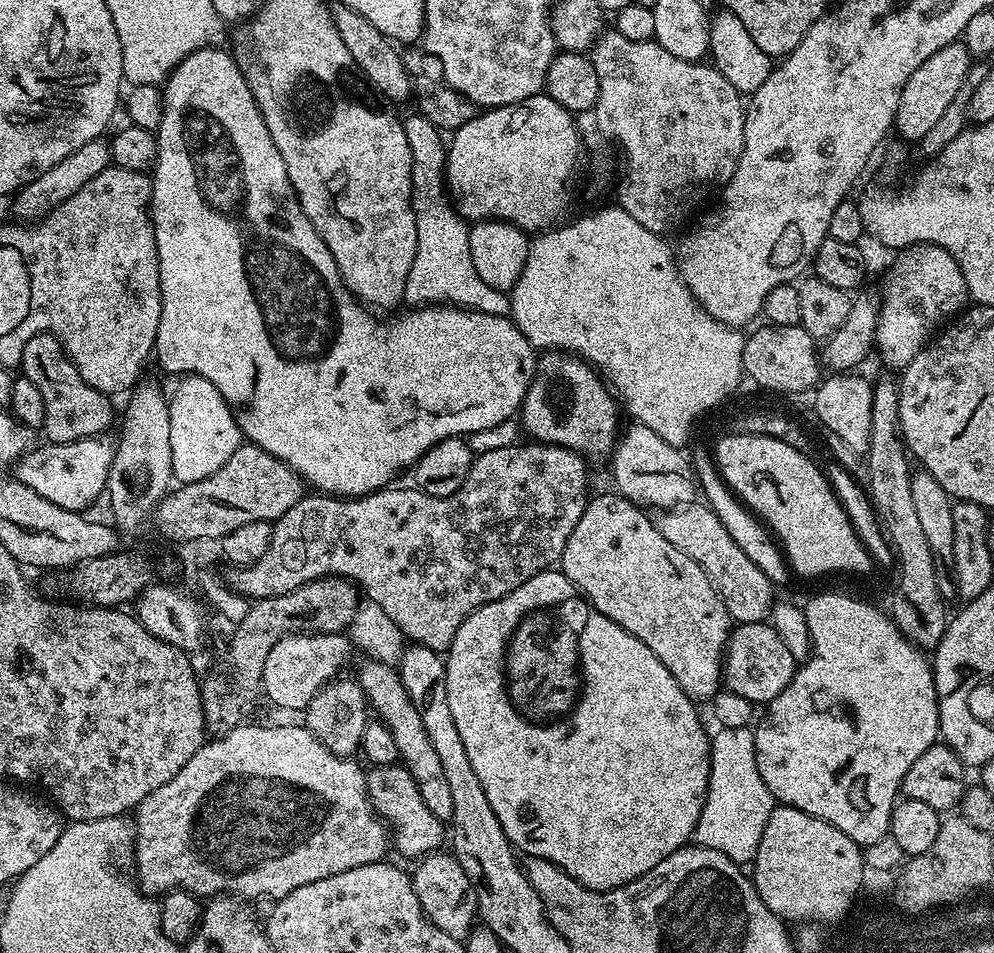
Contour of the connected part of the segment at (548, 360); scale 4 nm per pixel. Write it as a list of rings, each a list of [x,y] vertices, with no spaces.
[[[548,350],[536,361],[535,376],[520,404],[518,420],[524,423],[524,428],[532,435],[529,437],[533,441],[541,444],[557,444],[591,458],[591,456],[607,457],[616,447],[618,429],[621,427],[619,415],[621,416],[621,413],[618,411],[615,395],[592,365],[571,352]]]

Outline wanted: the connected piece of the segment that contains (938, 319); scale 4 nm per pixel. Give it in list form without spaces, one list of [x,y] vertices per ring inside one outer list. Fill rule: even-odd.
[[[917,242],[897,256],[900,257],[896,265],[884,280],[884,297],[881,295],[878,300],[874,348],[878,356],[880,352],[886,367],[902,370],[914,362],[925,343],[937,335],[941,325],[955,317],[969,303],[969,298],[966,278],[962,278],[958,262],[954,262],[944,248],[939,248],[937,244]]]

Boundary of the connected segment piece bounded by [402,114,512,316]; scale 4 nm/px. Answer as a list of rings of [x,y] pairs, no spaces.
[[[421,114],[403,117],[402,123],[406,142],[412,151],[412,213],[416,219],[416,249],[414,250],[414,260],[410,266],[410,274],[406,278],[403,303],[408,306],[455,306],[469,308],[484,314],[508,316],[512,311],[509,293],[488,286],[478,276],[470,256],[469,225],[464,217],[456,211],[449,193],[446,191],[446,144],[445,141],[440,141],[441,130]]]

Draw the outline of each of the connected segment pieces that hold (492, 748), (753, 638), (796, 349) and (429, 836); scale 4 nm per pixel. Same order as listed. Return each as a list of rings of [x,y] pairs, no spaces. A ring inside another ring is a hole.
[[[541,570],[534,578],[530,578],[530,582],[522,582],[518,590],[474,610],[474,614],[470,614],[470,618],[458,626],[458,634],[454,634],[446,653],[444,669],[450,714],[454,718],[454,727],[462,737],[462,746],[466,746],[470,766],[474,766],[474,774],[478,774],[486,802],[490,802],[490,810],[494,810],[494,818],[498,818],[506,838],[525,857],[537,856],[549,860],[582,886],[595,892],[605,892],[642,878],[642,874],[654,870],[662,858],[674,854],[674,850],[685,847],[693,839],[696,823],[706,802],[711,772],[710,736],[708,732],[704,733],[704,724],[696,713],[697,705],[682,690],[682,686],[674,682],[674,674],[670,674],[670,670],[658,662],[654,650],[650,650],[646,642],[638,642],[634,634],[622,630],[618,622],[610,622],[606,614],[592,607],[577,593],[576,587],[563,571]],[[516,708],[536,708],[534,718],[538,722],[572,720],[572,724],[540,732],[540,728],[531,728],[529,717],[523,716]]]
[[[771,623],[736,624],[731,629],[728,647],[724,650],[722,684],[727,691],[748,699],[753,706],[767,706],[793,683],[797,667],[798,662]]]
[[[764,322],[761,325],[761,328],[753,327],[753,332],[747,333],[742,350],[743,375],[747,379],[749,376],[758,387],[769,388],[772,392],[811,393],[822,379],[817,341],[800,324],[778,326]]]
[[[397,762],[369,767],[366,772],[366,790],[372,809],[390,829],[390,840],[395,851],[397,848],[404,856],[423,858],[429,852],[437,851],[443,845],[440,844],[443,840],[445,843],[445,821],[430,814],[426,802],[422,802],[422,794],[418,794],[418,782],[410,778],[410,770],[406,770],[403,764]]]

